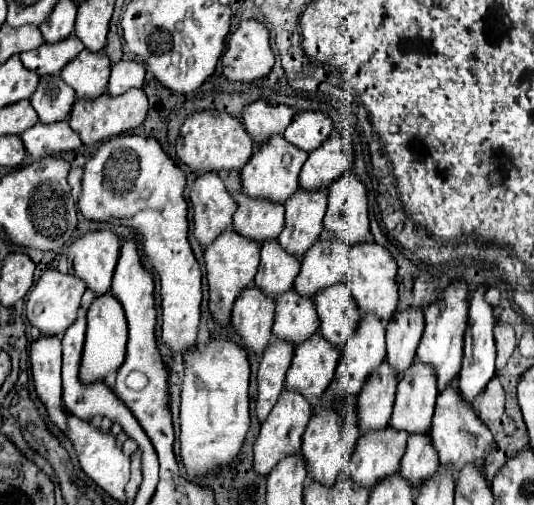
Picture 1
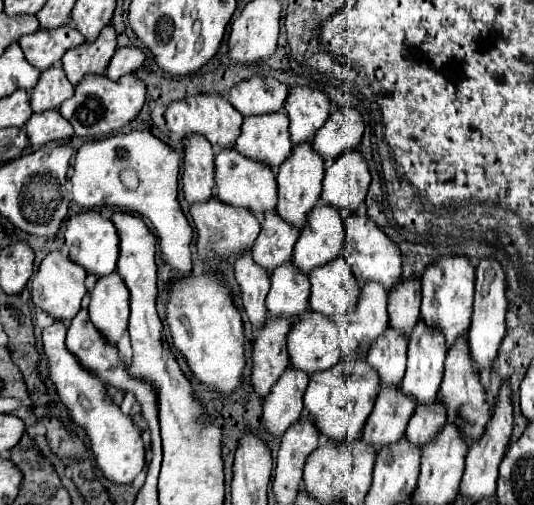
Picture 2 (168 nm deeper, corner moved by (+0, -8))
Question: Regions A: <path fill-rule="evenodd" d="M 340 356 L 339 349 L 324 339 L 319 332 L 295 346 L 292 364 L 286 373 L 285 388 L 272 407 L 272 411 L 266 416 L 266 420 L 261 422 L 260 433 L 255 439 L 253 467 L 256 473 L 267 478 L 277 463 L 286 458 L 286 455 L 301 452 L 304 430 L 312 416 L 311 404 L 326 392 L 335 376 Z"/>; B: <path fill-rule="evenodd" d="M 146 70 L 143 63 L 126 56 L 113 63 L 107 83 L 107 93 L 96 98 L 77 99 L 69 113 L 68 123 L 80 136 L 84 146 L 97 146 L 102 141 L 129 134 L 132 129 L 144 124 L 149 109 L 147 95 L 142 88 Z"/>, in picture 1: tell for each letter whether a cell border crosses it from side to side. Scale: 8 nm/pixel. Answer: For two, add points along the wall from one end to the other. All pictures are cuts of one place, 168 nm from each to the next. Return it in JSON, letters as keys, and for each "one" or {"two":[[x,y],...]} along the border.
{"A":{"two":[[285,388],[298,390],[311,403]]},"B":{"two":[[140,88],[131,86],[117,95],[107,93]]}}

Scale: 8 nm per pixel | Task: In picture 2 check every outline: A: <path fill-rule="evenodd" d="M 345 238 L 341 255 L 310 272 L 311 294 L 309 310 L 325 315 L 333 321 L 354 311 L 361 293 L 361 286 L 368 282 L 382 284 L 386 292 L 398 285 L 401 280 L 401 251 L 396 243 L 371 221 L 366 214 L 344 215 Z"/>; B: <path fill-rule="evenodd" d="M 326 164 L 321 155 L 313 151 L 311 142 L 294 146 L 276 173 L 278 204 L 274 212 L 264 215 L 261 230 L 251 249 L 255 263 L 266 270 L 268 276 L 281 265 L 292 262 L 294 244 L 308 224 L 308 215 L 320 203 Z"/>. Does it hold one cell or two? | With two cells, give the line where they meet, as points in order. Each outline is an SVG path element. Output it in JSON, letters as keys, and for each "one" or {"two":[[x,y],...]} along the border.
{"A":{"two":[[341,254],[350,265],[350,271],[360,286]]},"B":{"two":[[275,210],[285,222],[301,231]]}}

